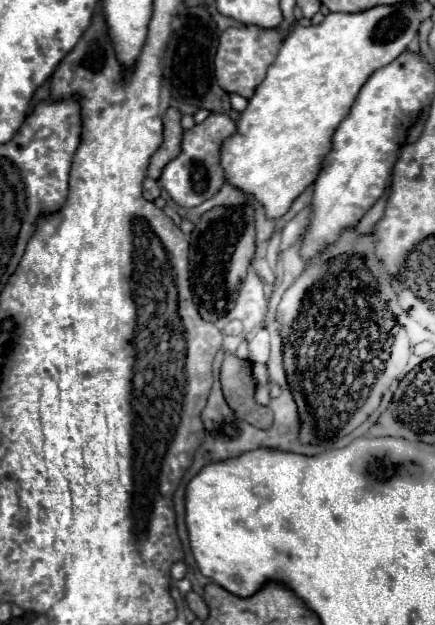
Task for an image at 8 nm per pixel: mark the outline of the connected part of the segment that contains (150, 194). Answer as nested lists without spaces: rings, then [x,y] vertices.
[[[152,178],[144,180],[144,198],[146,200],[156,200],[160,196],[160,184]]]

